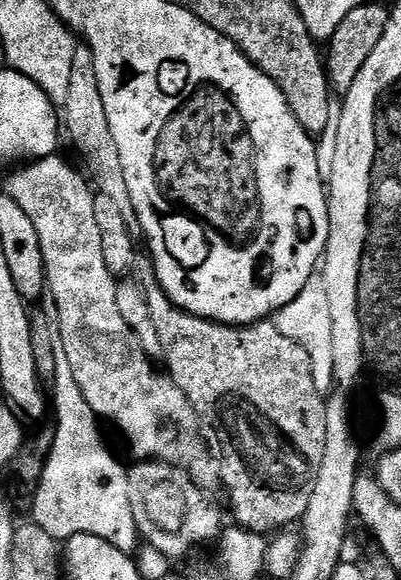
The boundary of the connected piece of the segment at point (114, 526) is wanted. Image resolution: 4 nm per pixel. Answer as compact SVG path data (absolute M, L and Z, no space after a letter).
M57 340L55 348L55 376L51 379L51 412L57 416L53 436L53 448L45 461L45 471L33 502L32 521L43 532L58 540L71 536L90 534L115 544L119 552L136 555L139 535L135 524L135 512L131 506L129 470L117 459L101 431L102 419L87 404L83 388L75 380L71 360L67 360L67 348Z

